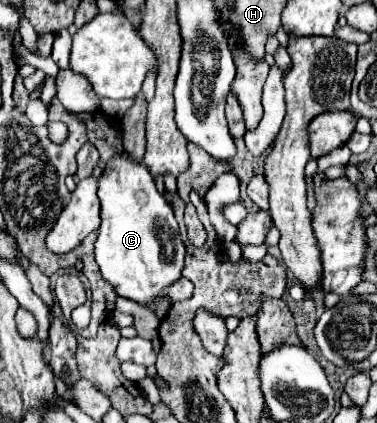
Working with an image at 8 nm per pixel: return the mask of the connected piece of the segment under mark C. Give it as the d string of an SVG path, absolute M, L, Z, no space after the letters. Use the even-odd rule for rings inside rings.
M118 151L112 157L112 161L104 163L98 197L102 203L102 211L100 211L102 225L98 229L98 241L96 241L96 263L100 265L102 277L114 287L118 295L126 299L138 301L142 305L156 301L164 287L180 279L186 257L186 245L180 239L178 223L170 203L156 189L154 177L146 169L146 165L142 161L132 161L124 151Z

